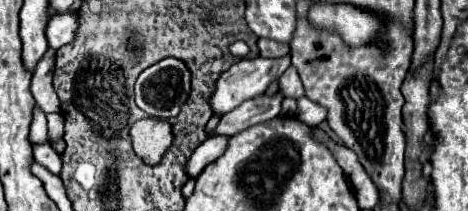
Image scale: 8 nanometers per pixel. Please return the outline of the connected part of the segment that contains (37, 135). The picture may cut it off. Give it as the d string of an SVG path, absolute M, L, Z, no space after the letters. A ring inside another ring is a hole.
M35 108L31 124L31 142L45 142L45 140L47 140L47 118Z

